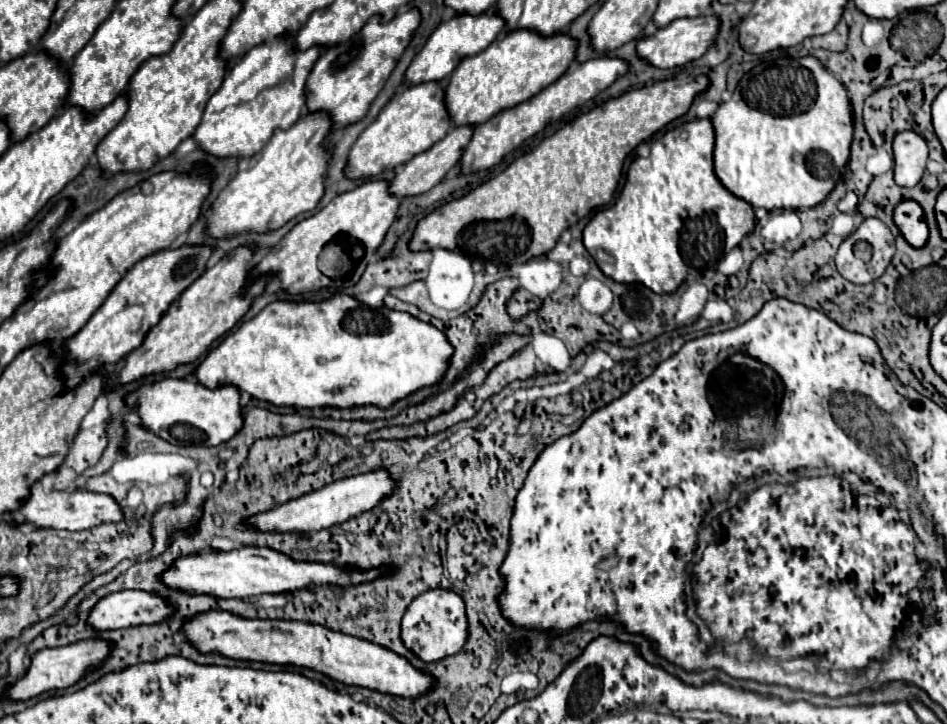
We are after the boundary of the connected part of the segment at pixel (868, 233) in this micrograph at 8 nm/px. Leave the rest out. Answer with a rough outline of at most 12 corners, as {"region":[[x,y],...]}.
{"region":[[865,218],[835,256],[839,274],[869,284],[885,272],[895,238]]}

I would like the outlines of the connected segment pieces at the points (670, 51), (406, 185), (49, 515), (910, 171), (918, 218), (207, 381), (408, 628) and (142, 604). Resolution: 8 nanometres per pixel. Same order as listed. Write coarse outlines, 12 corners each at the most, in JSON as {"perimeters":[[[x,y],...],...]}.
{"perimeters":[[[713,14],[679,18],[639,40],[657,68],[683,66],[715,44]],[[453,126],[429,150],[409,160],[391,192],[431,190],[459,164],[473,126]],[[45,492],[19,512],[33,526],[87,530],[123,518],[107,494]],[[913,130],[893,138],[895,182],[919,184],[927,144]],[[915,200],[899,202],[893,220],[915,248],[925,246],[929,230]],[[275,300],[195,368],[275,406],[387,408],[437,384],[435,326]],[[451,590],[417,596],[401,640],[423,662],[457,654],[465,606]],[[143,590],[101,598],[89,612],[95,632],[169,618],[173,608]]]}

